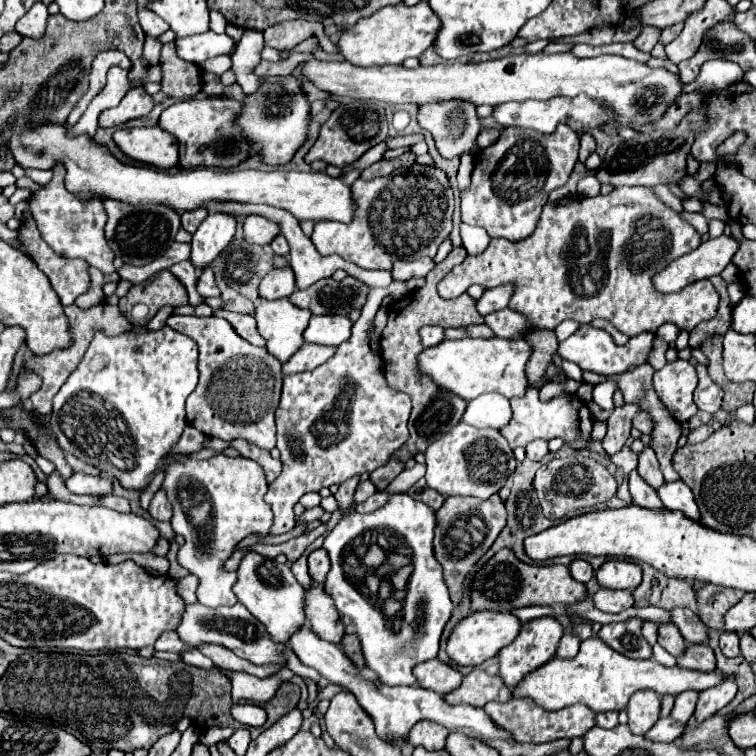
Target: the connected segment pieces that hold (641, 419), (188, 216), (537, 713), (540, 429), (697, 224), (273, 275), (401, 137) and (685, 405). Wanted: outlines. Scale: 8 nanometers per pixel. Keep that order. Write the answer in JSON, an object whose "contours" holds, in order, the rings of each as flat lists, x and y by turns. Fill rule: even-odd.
{"contours":[[[638,412,634,418,632,418,632,426,638,428,642,432,642,436,648,436,652,432,652,420,648,416,648,412]],[[200,208,200,210,196,210,196,212,186,212,186,214,182,214,182,216,180,216,180,218,182,218,182,228,184,228,186,232,194,234,194,232,198,230,200,222,202,222,206,216,208,216,208,210,206,210,206,208]],[[512,698,508,702,488,702,484,706,484,712,490,716,490,720,500,726,502,730,506,730,514,742,552,742,552,740,560,740,560,738,576,738,576,736,584,736,590,728,596,726,596,714,584,706,584,704,576,704,576,706,568,706,562,708,558,712,548,712,542,706,534,704,534,700,530,698]],[[528,386,528,392,524,394,524,398,512,398,510,400,514,416,512,416,512,422,506,428,502,428,500,432,512,448,526,446,538,438,542,438,542,440,562,438,564,442,570,442,576,438,590,438,592,416,590,416,590,412,582,400,578,400,572,394,564,394,564,396,558,396,556,400,550,400,548,404,544,404,544,402,540,402,538,392,540,390,534,390]],[[682,212,680,216,684,216,684,220,688,220,700,234,706,234,708,232,708,218,704,214,688,214,688,212]],[[274,268,262,282,260,282,260,298,264,300,278,300,278,298,286,298,294,292,296,284,294,284,294,272,292,268]],[[398,134,398,136,388,136,384,142,388,148,400,148,400,146,412,146,418,140,424,140,424,138,420,134]],[[678,360,668,362,662,370,654,374,654,390,662,404,670,410,676,422,688,422,696,412,698,406,692,400,692,392,698,384,696,370,690,362]]]}

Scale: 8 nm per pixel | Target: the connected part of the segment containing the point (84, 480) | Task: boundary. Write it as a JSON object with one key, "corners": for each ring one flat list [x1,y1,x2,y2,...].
{"corners":[[72,472,72,476,64,484,74,494,112,494,112,482,104,480,102,476,96,478,82,472]]}

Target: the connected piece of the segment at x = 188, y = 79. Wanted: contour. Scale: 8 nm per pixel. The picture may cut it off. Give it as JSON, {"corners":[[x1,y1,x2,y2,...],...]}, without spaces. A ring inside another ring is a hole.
{"corners":[[174,42,164,44,160,68,162,68,162,92,172,98,192,98,200,92,200,68,176,58]]}

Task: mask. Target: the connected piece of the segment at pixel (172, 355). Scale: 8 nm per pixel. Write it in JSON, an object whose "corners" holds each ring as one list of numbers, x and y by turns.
{"corners":[[164,326,156,332,132,330,124,336,108,338,98,332,82,360,66,384,54,396,54,412,50,428,56,432,60,448,76,458,96,466,100,472,116,478,126,490,144,490,150,474,160,460,172,452,186,426,184,402,198,384,196,344,188,336]]}

